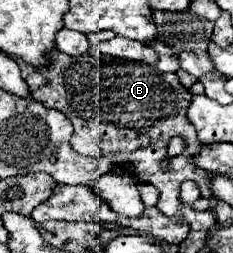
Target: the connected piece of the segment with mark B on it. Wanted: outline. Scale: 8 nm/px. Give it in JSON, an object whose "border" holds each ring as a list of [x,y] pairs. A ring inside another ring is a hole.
{"border":[[[56,50],[52,54],[52,58],[54,58],[52,66],[42,68],[42,70],[34,70],[34,66],[30,66],[24,60],[16,60],[16,62],[18,62],[20,70],[22,70],[22,78],[30,86],[32,96],[38,102],[42,102],[44,106],[60,110],[72,122],[72,126],[74,126],[72,150],[76,150],[82,156],[94,156],[94,158],[110,156],[110,158],[114,158],[124,172],[128,172],[130,176],[138,178],[140,182],[154,184],[160,190],[160,200],[158,200],[156,206],[166,216],[188,220],[192,230],[210,230],[212,224],[216,222],[214,212],[196,212],[192,206],[184,206],[180,202],[180,184],[184,180],[198,182],[202,192],[212,192],[212,190],[208,186],[208,172],[200,170],[192,162],[192,158],[200,152],[200,140],[196,138],[194,126],[186,118],[186,110],[188,110],[188,102],[190,102],[192,94],[180,84],[178,76],[160,72],[152,64],[120,60],[120,58],[108,58],[104,54],[94,56],[94,54],[86,52],[82,56],[68,56],[68,54]],[[172,136],[182,136],[188,142],[184,154],[180,154],[180,164],[166,162],[166,160],[174,160],[174,156],[168,156],[168,152],[166,152],[166,144],[168,144],[168,140]]]}

